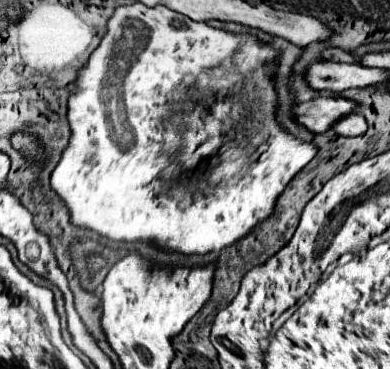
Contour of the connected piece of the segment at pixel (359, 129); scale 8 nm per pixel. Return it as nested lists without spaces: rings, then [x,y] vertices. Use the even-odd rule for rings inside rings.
[[[363,114],[345,116],[343,122],[335,124],[333,132],[337,132],[339,136],[363,136],[367,132],[367,120]]]

